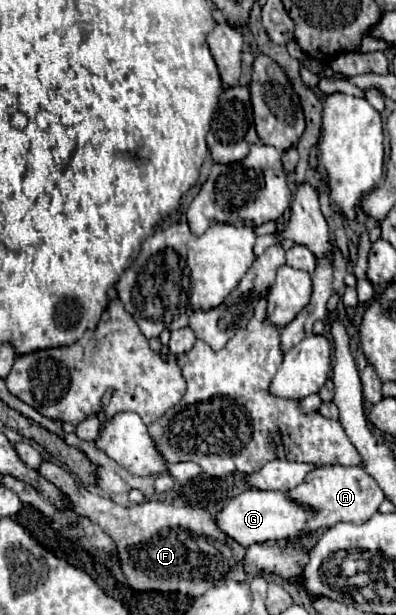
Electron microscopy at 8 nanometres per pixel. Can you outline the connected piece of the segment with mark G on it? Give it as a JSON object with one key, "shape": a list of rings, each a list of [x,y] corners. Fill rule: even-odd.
{"shape":[[[250,487],[242,491],[238,497],[234,497],[232,501],[228,501],[228,505],[220,513],[216,513],[214,519],[220,531],[224,531],[234,541],[238,541],[242,547],[248,547],[268,539],[296,539],[308,515],[310,511],[306,507],[296,505],[282,491],[262,491]]]}

